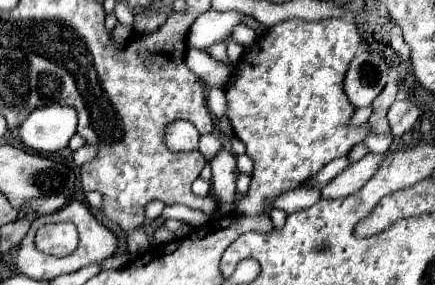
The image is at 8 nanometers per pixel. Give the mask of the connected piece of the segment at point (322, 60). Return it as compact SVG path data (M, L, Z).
M288 19L268 29L268 33L252 45L238 67L234 83L226 89L228 99L228 119L232 123L234 135L246 145L246 155L254 161L254 173L248 193L236 205L240 215L258 215L268 203L280 193L298 187L308 177L318 173L326 163L336 157L344 157L350 149L368 135L368 127L350 127L348 121L354 107L344 95L342 81L360 45L358 29L346 19L322 19L322 21L302 21Z

